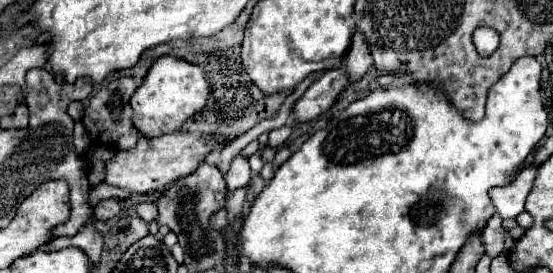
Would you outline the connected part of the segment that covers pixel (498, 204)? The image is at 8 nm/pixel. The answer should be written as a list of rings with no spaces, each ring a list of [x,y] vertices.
[[[529,165],[523,169],[523,173],[519,173],[517,181],[513,181],[511,185],[491,189],[489,195],[491,195],[493,205],[495,205],[497,213],[501,215],[501,219],[517,217],[519,213],[525,211],[525,201],[531,191],[531,185],[535,181],[535,173],[537,173],[537,167]]]

